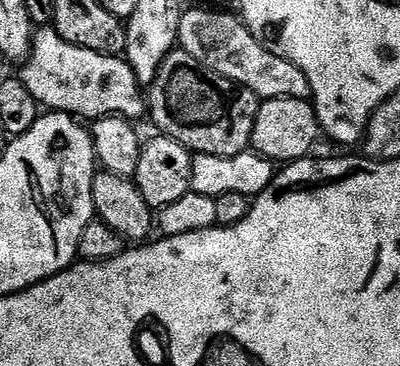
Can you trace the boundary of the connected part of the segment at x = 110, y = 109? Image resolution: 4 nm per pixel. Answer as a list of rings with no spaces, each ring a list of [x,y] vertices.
[[[43,26],[36,31],[31,42],[31,55],[22,68],[21,79],[24,86],[44,109],[65,112],[87,122],[106,116],[123,116],[135,122],[142,112],[144,115],[145,92],[126,59],[102,56],[93,50],[73,46],[65,42],[65,38],[58,36],[54,27]]]

